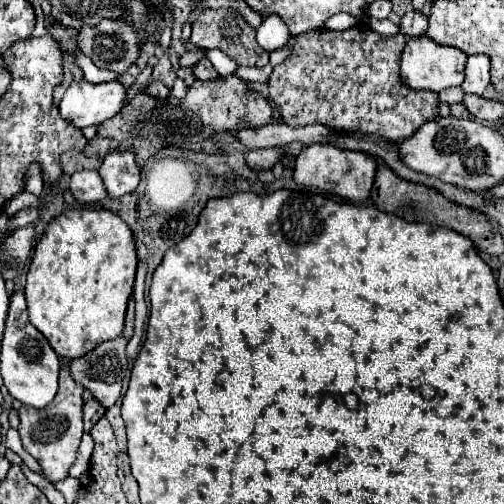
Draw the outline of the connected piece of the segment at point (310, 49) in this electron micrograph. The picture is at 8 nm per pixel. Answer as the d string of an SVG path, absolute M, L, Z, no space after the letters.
M356 25L346 31L328 31L316 29L310 33L302 33L294 37L290 47L290 55L284 63L276 65L268 79L268 93L278 109L282 121L290 127L304 125L328 125L344 131L360 131L370 135L380 135L388 141L404 141L410 139L426 121L438 119L440 99L430 91L414 91L402 85L398 77L398 63L404 51L406 37L402 33L394 37L382 37L372 31L368 25Z

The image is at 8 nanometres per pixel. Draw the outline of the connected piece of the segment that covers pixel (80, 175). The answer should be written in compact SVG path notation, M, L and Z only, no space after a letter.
M78 171L70 177L70 193L76 197L80 205L92 205L96 201L106 199L106 191L102 189L102 179L98 171Z

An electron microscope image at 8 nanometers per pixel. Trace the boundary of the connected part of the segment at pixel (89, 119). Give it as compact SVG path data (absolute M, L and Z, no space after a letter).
M88 81L72 83L60 101L60 113L76 127L100 125L120 113L124 95L126 87L120 81L98 85Z

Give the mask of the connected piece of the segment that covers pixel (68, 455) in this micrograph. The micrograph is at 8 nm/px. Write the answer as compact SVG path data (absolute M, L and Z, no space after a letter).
M60 359L60 389L46 411L36 411L28 405L20 407L20 439L24 449L40 463L44 477L58 483L68 477L68 469L76 461L76 451L82 437L82 387L66 373L68 359Z

